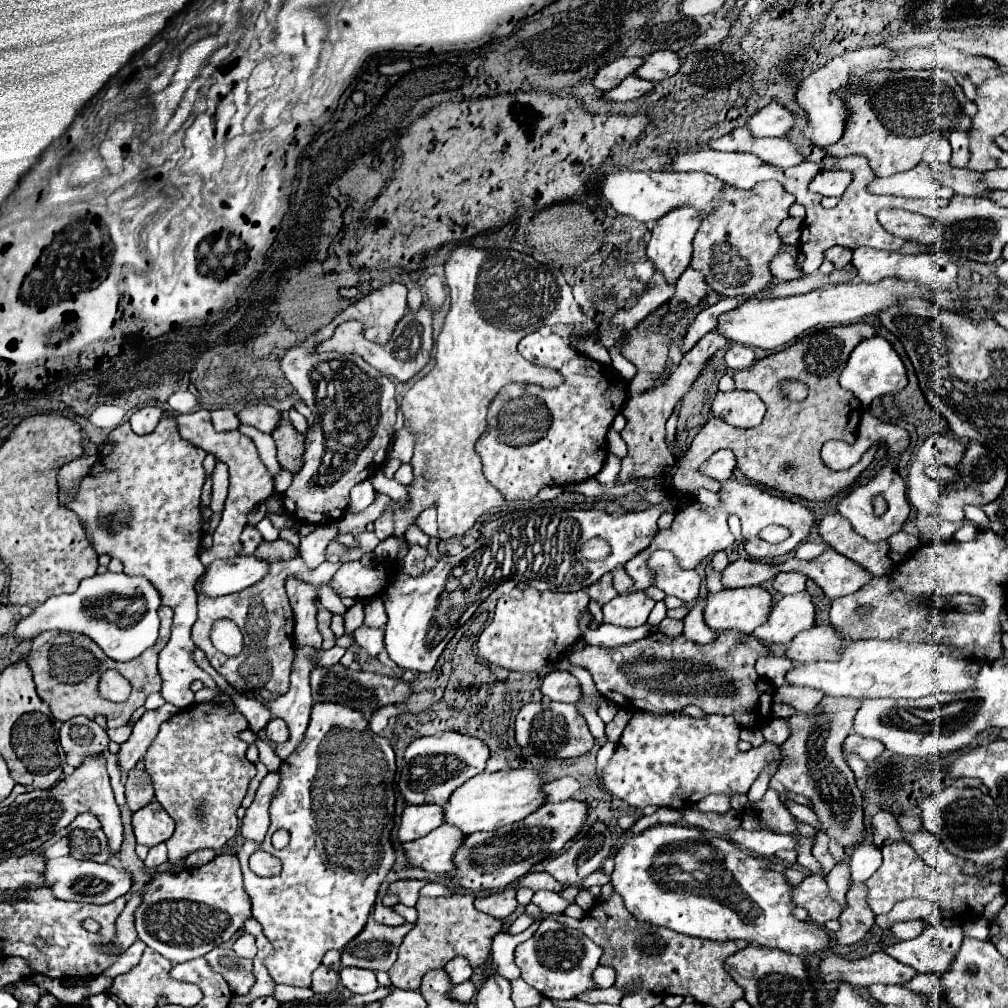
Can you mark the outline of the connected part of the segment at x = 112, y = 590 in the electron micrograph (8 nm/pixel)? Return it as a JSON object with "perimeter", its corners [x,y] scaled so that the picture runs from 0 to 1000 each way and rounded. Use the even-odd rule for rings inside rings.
{"perimeter":[[[94,569],[78,579],[78,583],[70,589],[59,589],[55,593],[49,593],[43,601],[37,601],[29,611],[23,611],[15,617],[9,633],[15,637],[25,637],[25,635],[35,635],[41,627],[47,625],[57,625],[57,627],[78,627],[88,631],[94,639],[100,641],[100,645],[112,653],[112,655],[130,655],[136,653],[142,645],[146,645],[154,635],[158,627],[158,613],[156,613],[156,603],[160,601],[160,593],[152,579],[146,573],[130,573],[126,569]],[[112,593],[142,593],[148,599],[148,619],[134,619],[134,621],[118,621],[114,617],[108,617],[102,609],[88,609],[88,603],[98,597],[110,597]]]}

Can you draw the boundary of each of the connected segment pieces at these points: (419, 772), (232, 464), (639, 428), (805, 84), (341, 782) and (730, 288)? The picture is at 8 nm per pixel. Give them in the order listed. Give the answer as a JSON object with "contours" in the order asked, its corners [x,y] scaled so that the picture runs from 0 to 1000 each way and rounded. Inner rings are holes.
{"contours":[[[[439,726],[438,730],[414,732],[402,744],[402,760],[398,762],[394,782],[404,798],[438,798],[439,800],[447,790],[447,784],[455,782],[463,772],[475,768],[481,762],[483,752],[485,752],[485,742],[475,732],[459,730],[455,726]]],[[[197,406],[189,411],[180,411],[180,413],[172,413],[174,415],[174,425],[176,431],[189,438],[195,440],[197,444],[201,444],[204,448],[213,448],[217,456],[225,458],[227,462],[227,490],[223,496],[223,506],[219,512],[217,522],[211,528],[211,542],[209,544],[201,544],[201,548],[197,550],[199,560],[203,562],[205,558],[211,558],[213,554],[231,554],[239,550],[239,528],[245,520],[243,512],[245,508],[259,496],[265,496],[273,482],[271,482],[271,474],[267,470],[267,466],[263,464],[261,456],[257,454],[257,448],[251,440],[251,437],[243,431],[239,431],[237,427],[225,427],[225,429],[213,429],[209,427],[207,421],[207,409],[204,406]]],[[[699,331],[674,359],[674,363],[664,371],[658,383],[646,385],[642,389],[628,389],[624,391],[622,399],[618,401],[616,411],[622,415],[622,423],[616,429],[616,435],[622,440],[622,452],[616,456],[616,468],[614,478],[622,478],[626,474],[658,474],[670,460],[662,438],[660,438],[660,419],[664,411],[668,409],[670,401],[678,395],[678,391],[688,383],[689,375],[697,369],[703,355],[711,351],[711,347],[717,347],[721,343],[719,335],[713,335],[711,331]]],[[[874,46],[856,48],[856,50],[848,50],[848,52],[838,52],[834,56],[824,58],[818,65],[814,65],[814,69],[809,69],[799,79],[795,79],[795,83],[791,85],[787,97],[797,107],[797,111],[801,113],[801,131],[799,131],[799,137],[807,145],[820,145],[820,143],[828,141],[830,137],[834,137],[834,133],[836,133],[836,121],[840,117],[838,103],[836,103],[836,93],[846,83],[852,83],[852,77],[858,77],[858,71],[864,69],[862,67],[864,62],[884,60],[884,58],[886,58],[886,52],[882,52],[882,50],[874,48]]],[[[313,696],[309,716],[301,736],[279,758],[281,772],[275,790],[269,794],[269,817],[261,835],[241,835],[235,845],[239,853],[243,885],[251,895],[251,909],[259,915],[263,929],[273,940],[273,946],[263,952],[269,970],[275,976],[309,978],[309,964],[318,956],[322,942],[338,942],[352,931],[364,915],[374,893],[374,883],[392,855],[392,843],[386,835],[392,800],[392,746],[384,732],[370,728],[356,704],[340,700],[338,696]],[[275,821],[289,825],[289,835],[283,843],[269,839],[269,827]],[[253,843],[263,843],[275,849],[281,857],[279,867],[259,871],[247,861],[247,849]]],[[[755,181],[753,185],[749,185],[745,188],[735,188],[729,185],[717,185],[717,188],[713,192],[711,206],[697,218],[695,226],[689,232],[686,266],[697,270],[701,282],[715,294],[731,294],[731,292],[753,290],[765,278],[765,270],[763,270],[761,262],[775,246],[775,240],[773,240],[769,228],[771,228],[773,220],[783,214],[783,204],[787,200],[789,200],[789,196],[783,190],[779,190],[773,181]]]]}

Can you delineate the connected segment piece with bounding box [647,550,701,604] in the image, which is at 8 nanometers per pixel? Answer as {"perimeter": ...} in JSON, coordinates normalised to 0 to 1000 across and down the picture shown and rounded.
{"perimeter":[[[652,546],[646,550],[642,563],[648,567],[648,581],[674,595],[688,597],[693,593],[695,571],[691,565],[678,565],[664,546]]]}

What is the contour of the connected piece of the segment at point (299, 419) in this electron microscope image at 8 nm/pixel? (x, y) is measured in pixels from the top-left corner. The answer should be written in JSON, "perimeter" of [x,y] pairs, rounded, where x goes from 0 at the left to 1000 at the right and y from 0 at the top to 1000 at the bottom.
{"perimeter":[[[293,406],[287,408],[287,415],[292,425],[299,431],[303,432],[303,429],[305,428],[304,415]]]}

